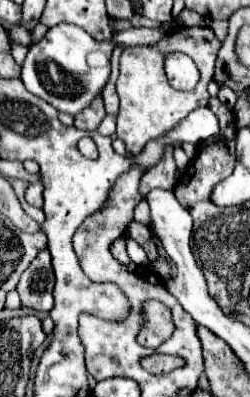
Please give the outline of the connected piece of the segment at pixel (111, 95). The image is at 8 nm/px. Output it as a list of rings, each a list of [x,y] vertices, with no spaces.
[[[116,45],[112,51],[112,73],[110,79],[102,91],[104,97],[104,105],[106,105],[106,113],[118,113],[118,95],[116,95],[116,79],[118,79],[118,57],[124,51],[124,45]]]

